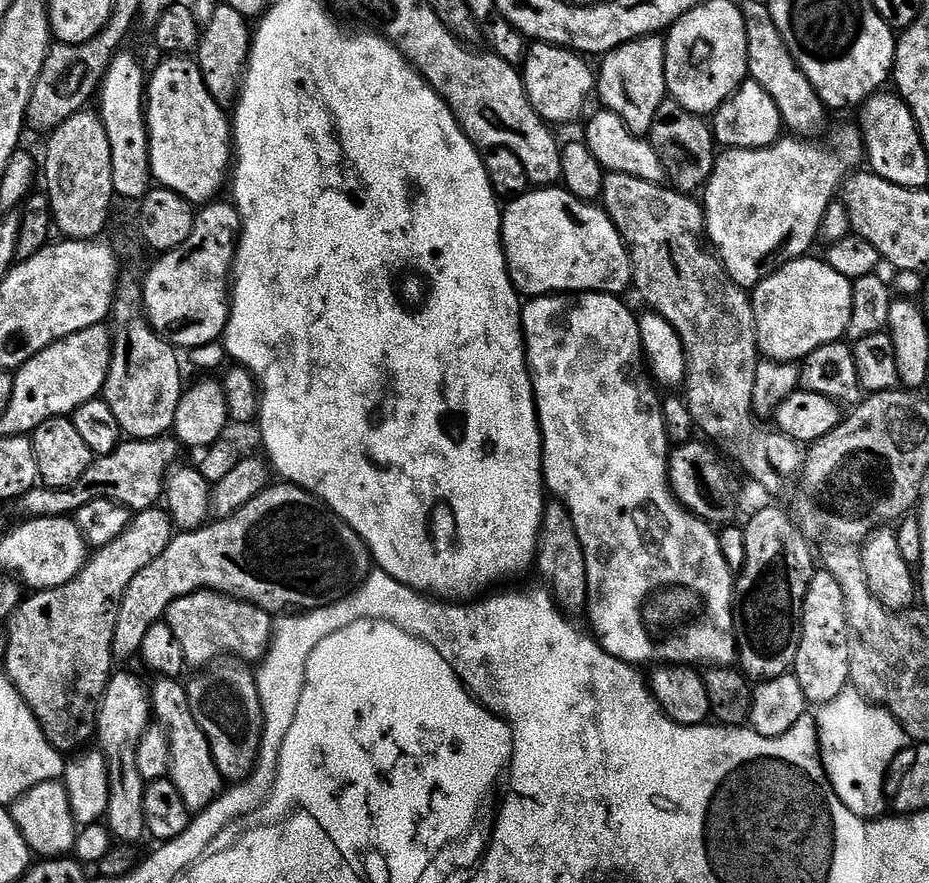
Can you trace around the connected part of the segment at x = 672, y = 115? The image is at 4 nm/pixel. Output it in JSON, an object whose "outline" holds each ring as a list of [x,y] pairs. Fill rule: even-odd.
{"outline":[[[668,104],[656,116],[652,124],[652,140],[650,147],[660,158],[663,171],[668,171],[671,187],[677,192],[696,194],[708,183],[712,167],[716,165],[718,155],[717,141],[709,121],[689,111],[687,107],[679,108],[676,104]]]}

